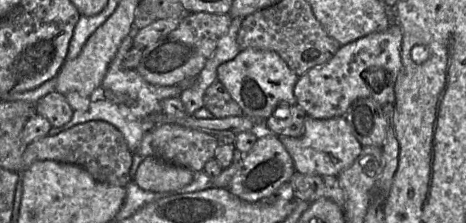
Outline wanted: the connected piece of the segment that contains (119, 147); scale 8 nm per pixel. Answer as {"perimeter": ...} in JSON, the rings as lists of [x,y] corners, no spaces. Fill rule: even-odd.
{"perimeter":[[[89,121],[75,125],[57,135],[45,136],[28,144],[22,156],[19,171],[23,172],[34,162],[53,160],[76,164],[86,169],[97,181],[127,187],[132,181],[130,169],[133,153],[129,150],[123,134],[112,124],[105,121]]]}

